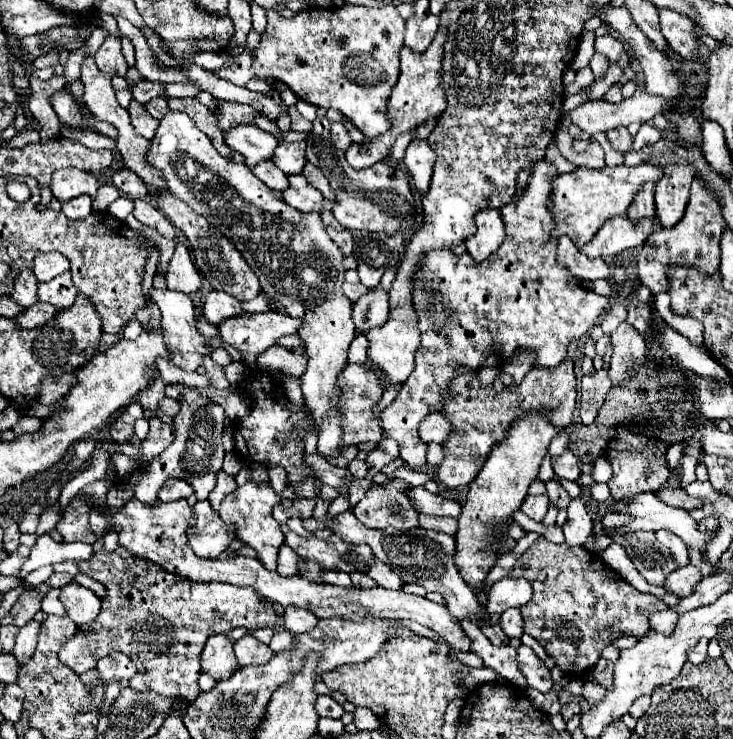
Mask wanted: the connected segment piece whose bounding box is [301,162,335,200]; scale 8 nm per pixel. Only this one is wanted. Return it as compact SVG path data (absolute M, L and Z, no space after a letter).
M307 162L307 164L305 164L305 170L301 170L301 174L305 174L305 178L309 180L309 184L313 184L317 190L321 190L323 198L335 200L335 192L331 190L329 180L323 176L323 172L321 172L317 166L313 166L313 164Z

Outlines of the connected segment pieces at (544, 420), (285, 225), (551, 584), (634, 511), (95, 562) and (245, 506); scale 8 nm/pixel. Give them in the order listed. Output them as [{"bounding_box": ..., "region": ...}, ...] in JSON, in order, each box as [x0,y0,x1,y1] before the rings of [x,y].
[{"bounding_box":[455,410,563,590],"region":[[[543,410],[521,412],[521,416],[515,418],[509,430],[505,432],[505,438],[493,446],[481,472],[469,484],[455,542],[457,542],[457,568],[461,570],[465,582],[471,584],[471,588],[475,590],[483,588],[481,582],[495,564],[497,542],[493,542],[493,538],[499,534],[501,522],[507,522],[511,518],[511,512],[515,512],[521,506],[523,498],[527,496],[527,488],[535,480],[541,460],[547,454],[549,442],[559,432],[563,432],[563,428],[551,424],[547,414],[543,414]]]},{"bounding_box":[149,108,355,458],"region":[[[167,108],[165,116],[159,120],[157,134],[149,148],[149,162],[165,174],[171,194],[181,198],[193,212],[205,216],[215,230],[219,230],[221,234],[225,234],[225,238],[231,240],[231,244],[241,252],[245,262],[257,274],[261,290],[269,294],[273,302],[277,302],[281,312],[305,318],[303,330],[297,332],[309,356],[307,370],[301,376],[301,390],[317,426],[317,454],[323,458],[341,458],[345,446],[341,444],[343,426],[337,380],[347,364],[347,350],[351,340],[355,338],[355,326],[351,320],[351,302],[341,292],[345,276],[345,268],[341,264],[343,256],[337,250],[337,244],[327,236],[319,214],[301,214],[299,210],[287,206],[283,198],[269,190],[245,164],[233,164],[231,160],[223,158],[209,142],[209,136],[195,126],[193,118],[173,108]]]},{"bounding_box":[509,536,667,676],"region":[[[543,536],[527,550],[523,552],[513,570],[509,572],[511,578],[525,578],[533,586],[533,598],[521,606],[521,614],[525,620],[523,632],[531,634],[539,644],[545,648],[545,652],[555,660],[555,664],[567,674],[567,676],[583,676],[591,666],[597,664],[601,658],[601,652],[605,646],[613,644],[621,636],[637,636],[649,632],[649,614],[667,610],[667,606],[651,596],[635,590],[631,584],[627,584],[615,570],[611,570],[599,554],[589,552],[581,546],[567,546],[567,544],[553,544],[545,540]]]},{"bounding_box":[611,492,717,576],"region":[[[647,492],[647,494],[641,494],[637,498],[633,498],[633,502],[615,502],[611,506],[613,512],[625,512],[625,514],[631,514],[635,520],[629,524],[629,528],[625,528],[627,532],[633,532],[633,530],[669,530],[673,534],[677,534],[689,548],[689,560],[691,564],[699,566],[703,576],[711,576],[715,574],[717,570],[717,564],[711,564],[709,560],[705,560],[701,556],[701,550],[703,546],[707,546],[715,536],[717,536],[717,530],[699,530],[699,522],[691,516],[691,512],[683,510],[683,508],[673,508],[673,506],[665,506],[653,492]]]},{"bounding_box":[59,546,281,702],"region":[[[121,546],[115,552],[95,552],[91,560],[79,564],[79,570],[101,582],[107,588],[107,598],[103,600],[103,608],[97,620],[91,622],[91,626],[81,626],[77,634],[61,646],[59,660],[75,674],[83,674],[87,670],[93,670],[99,658],[109,656],[111,652],[123,652],[133,660],[137,668],[137,674],[129,680],[129,686],[139,692],[151,690],[169,698],[187,698],[189,702],[193,702],[193,698],[197,698],[197,694],[201,692],[197,684],[201,672],[199,656],[209,634],[227,634],[237,626],[245,626],[247,630],[277,628],[275,624],[281,618],[273,610],[273,606],[263,602],[253,590],[229,584],[193,582],[181,574],[165,570],[163,566],[133,558],[133,554],[129,554],[129,550],[121,550]]]},{"bounding_box":[219,480,285,570],"region":[[[247,480],[243,486],[237,486],[237,490],[231,492],[219,508],[219,516],[225,522],[237,524],[239,540],[243,540],[247,546],[257,550],[257,554],[261,556],[261,562],[267,570],[277,568],[277,552],[279,552],[279,546],[285,542],[285,534],[281,532],[279,522],[271,516],[271,510],[275,504],[279,504],[279,496],[273,492],[269,482]]]}]

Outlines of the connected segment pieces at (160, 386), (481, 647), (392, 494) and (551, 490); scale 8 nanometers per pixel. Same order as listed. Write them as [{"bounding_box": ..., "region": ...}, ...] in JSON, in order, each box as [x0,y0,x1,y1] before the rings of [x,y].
[{"bounding_box":[139,376,165,416],"region":[[[157,376],[157,382],[153,382],[153,386],[149,386],[149,390],[143,390],[139,394],[141,406],[145,412],[149,412],[151,416],[159,416],[161,408],[159,408],[159,400],[165,396],[165,384],[161,382],[161,376]]]},{"bounding_box":[461,618,527,688],"region":[[[463,618],[461,626],[463,626],[465,634],[469,634],[469,638],[471,638],[473,654],[477,654],[487,668],[491,668],[497,674],[501,674],[503,678],[515,682],[519,688],[527,688],[525,678],[521,676],[521,672],[517,668],[515,648],[511,648],[511,646],[503,646],[503,648],[493,646],[491,640],[481,632],[481,628],[477,628],[477,624],[469,618]]]},{"bounding_box":[353,478,421,528],"region":[[[401,478],[383,482],[379,484],[379,488],[371,488],[365,492],[363,500],[353,508],[353,514],[367,528],[419,528],[421,512],[415,510],[409,498],[409,490],[409,484]]]},{"bounding_box":[547,480,571,510],"region":[[[553,480],[547,482],[547,496],[551,500],[551,506],[555,506],[559,510],[565,510],[569,506],[569,502],[571,502],[571,496],[567,494],[567,490],[561,484],[553,482]]]}]

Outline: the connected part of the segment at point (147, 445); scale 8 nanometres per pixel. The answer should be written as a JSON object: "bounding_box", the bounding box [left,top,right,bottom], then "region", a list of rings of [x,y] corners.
{"bounding_box":[141,418,175,464],"region":[[[149,418],[149,434],[147,438],[141,442],[141,464],[149,464],[155,456],[159,456],[175,438],[175,430],[173,424],[169,420],[163,418]]]}

